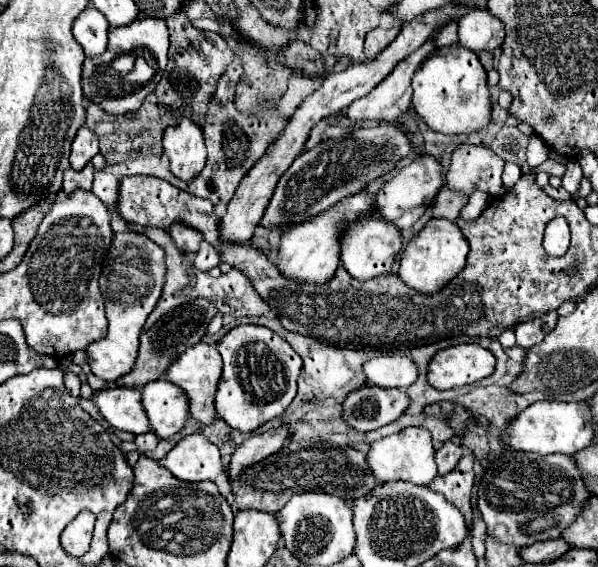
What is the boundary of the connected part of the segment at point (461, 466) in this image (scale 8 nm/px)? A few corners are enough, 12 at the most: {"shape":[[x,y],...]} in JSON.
{"shape":[[462,456],[456,470],[430,488],[454,504],[472,526],[470,490],[474,458]]}

